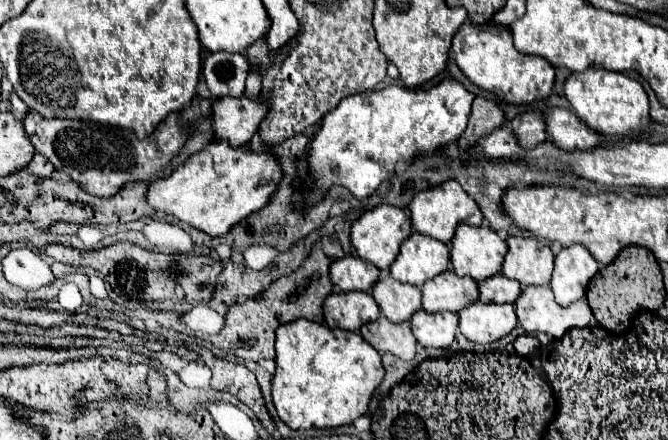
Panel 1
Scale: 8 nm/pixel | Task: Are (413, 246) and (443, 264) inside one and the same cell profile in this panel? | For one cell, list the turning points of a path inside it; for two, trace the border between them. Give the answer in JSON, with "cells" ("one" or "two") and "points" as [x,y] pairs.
{"cells":"one","points":[[412,254]]}

